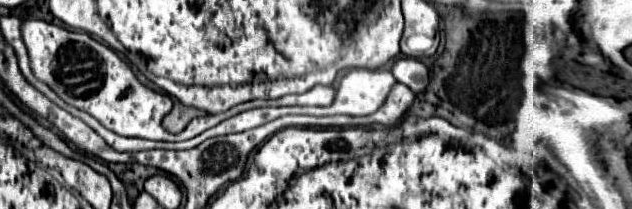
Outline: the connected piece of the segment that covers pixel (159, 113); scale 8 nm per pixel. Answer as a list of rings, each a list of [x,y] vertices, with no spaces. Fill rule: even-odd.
[[[27,19],[21,23],[21,37],[23,43],[27,47],[29,53],[29,63],[31,63],[31,71],[33,75],[43,81],[45,85],[49,85],[65,103],[91,113],[103,127],[107,127],[109,131],[123,135],[123,137],[141,137],[141,139],[155,139],[155,141],[185,141],[191,139],[211,127],[215,127],[217,123],[247,111],[247,109],[255,109],[255,107],[281,107],[281,105],[329,105],[333,101],[335,89],[333,87],[313,87],[303,95],[285,95],[281,99],[275,101],[247,101],[241,103],[237,107],[231,107],[229,111],[217,113],[217,115],[203,115],[203,117],[195,117],[185,131],[173,135],[167,133],[161,125],[163,117],[171,111],[173,101],[169,95],[165,93],[157,93],[153,89],[147,89],[145,85],[141,85],[133,71],[129,69],[129,65],[125,61],[119,59],[119,55],[109,49],[107,45],[95,41],[91,35],[81,33],[81,31],[69,31],[63,27],[57,27],[53,23],[45,23],[39,19]]]

